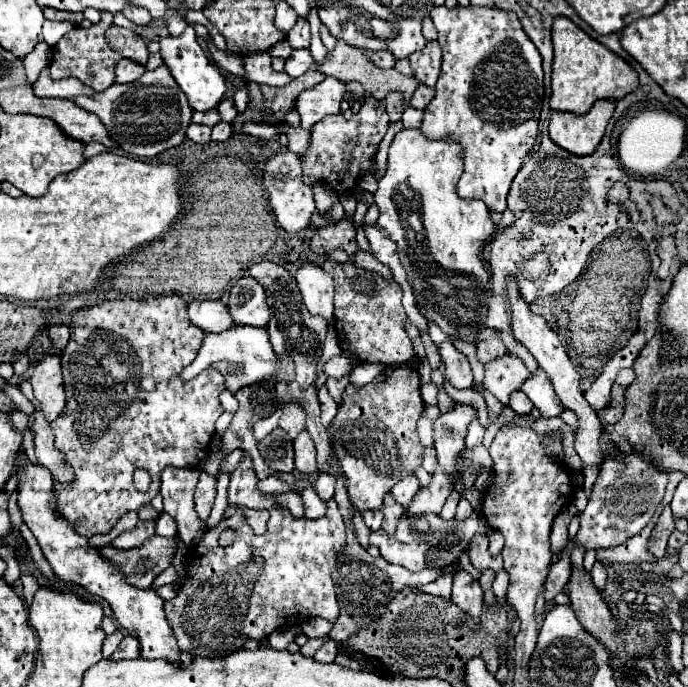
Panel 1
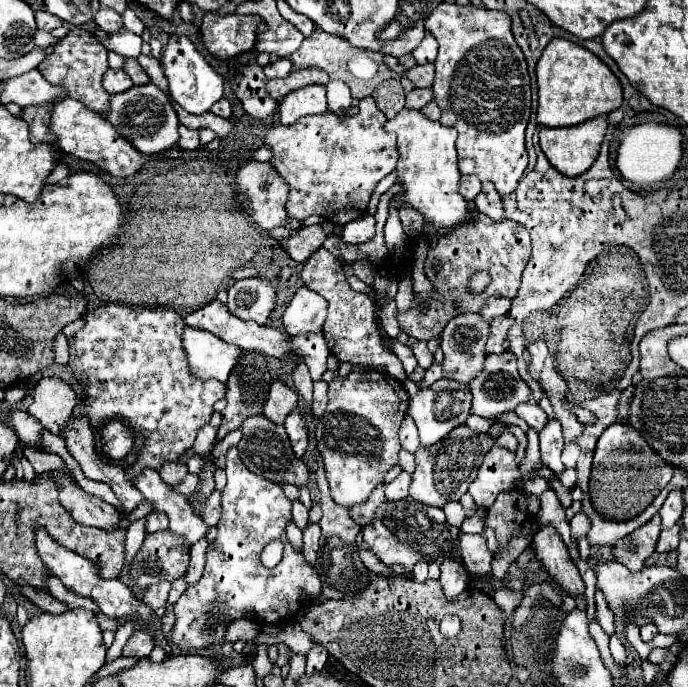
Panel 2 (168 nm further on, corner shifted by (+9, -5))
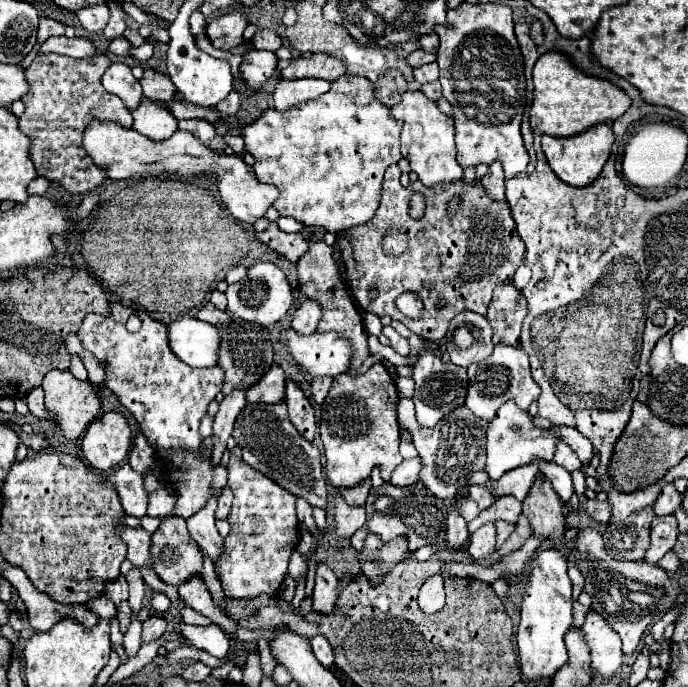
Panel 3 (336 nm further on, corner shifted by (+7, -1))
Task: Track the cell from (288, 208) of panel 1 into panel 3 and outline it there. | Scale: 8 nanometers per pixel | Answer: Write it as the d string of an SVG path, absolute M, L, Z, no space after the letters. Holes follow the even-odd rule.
M94 121L86 129L84 147L92 155L94 163L108 171L110 179L126 179L138 173L174 173L182 179L196 179L196 177L216 177L220 197L224 199L224 207L244 223L254 223L264 215L268 207L272 207L274 199L278 199L278 189L266 183L260 183L254 175L254 169L242 161L238 155L224 155L216 153L200 139L186 131L176 131L172 137L154 141L148 139L134 129L122 129L118 123L100 123Z

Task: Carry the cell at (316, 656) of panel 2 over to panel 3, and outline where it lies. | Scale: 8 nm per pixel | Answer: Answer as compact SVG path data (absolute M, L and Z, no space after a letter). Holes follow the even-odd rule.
M322 635L312 637L312 639L310 639L310 643L312 643L314 655L318 657L318 661L320 661L324 667L330 667L330 665L334 663L334 653L332 653L330 643L328 643L328 641L326 641Z

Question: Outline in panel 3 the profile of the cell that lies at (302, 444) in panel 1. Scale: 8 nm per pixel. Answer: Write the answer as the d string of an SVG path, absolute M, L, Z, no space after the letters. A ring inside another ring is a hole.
M286 379L286 405L288 405L288 417L292 425L300 431L300 435L308 441L314 439L316 431L316 417L314 417L314 407L310 399L304 395L304 391L292 381Z

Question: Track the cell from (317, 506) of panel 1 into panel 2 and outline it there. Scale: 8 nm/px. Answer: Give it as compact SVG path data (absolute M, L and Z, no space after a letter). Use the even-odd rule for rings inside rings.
M308 523L302 533L304 533L304 555L314 565L316 551L320 547L320 523Z

